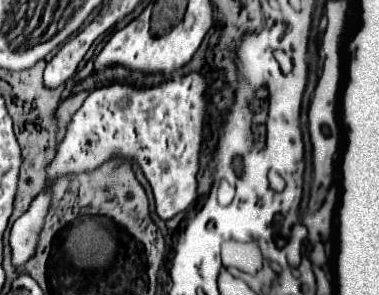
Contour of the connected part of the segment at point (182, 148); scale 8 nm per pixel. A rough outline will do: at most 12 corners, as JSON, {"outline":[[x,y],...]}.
{"outline":[[209,78],[93,90],[49,176],[139,164],[163,220],[197,200]]}

